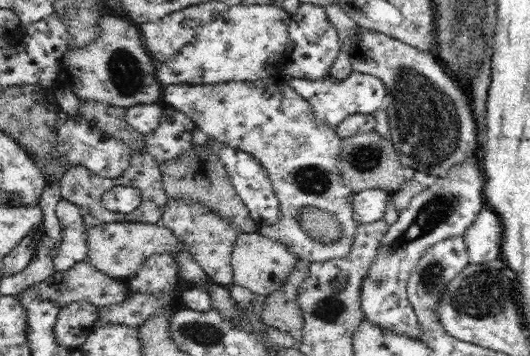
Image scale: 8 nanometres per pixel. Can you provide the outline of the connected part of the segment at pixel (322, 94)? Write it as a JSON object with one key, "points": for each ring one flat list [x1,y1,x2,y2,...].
{"points":[[352,72,345,81,338,81,331,76,317,80,293,78,291,81,294,91,311,104,315,118,334,128,351,115,374,114,383,107,387,98,387,90,381,80,358,72]]}

